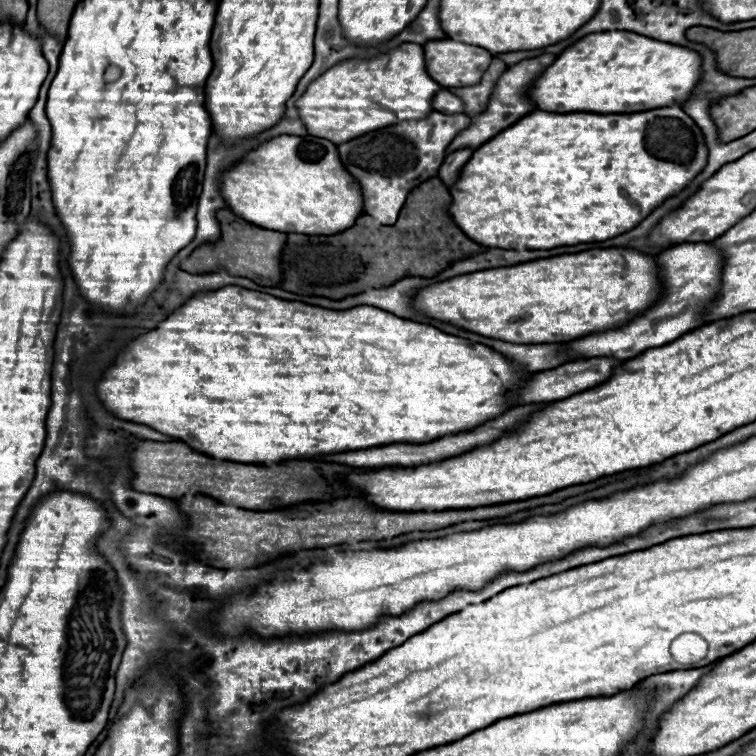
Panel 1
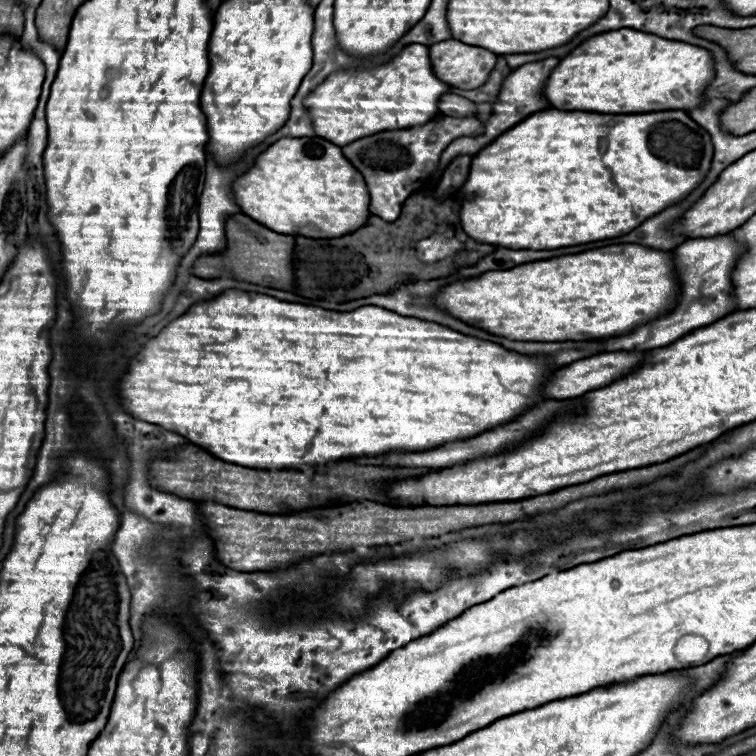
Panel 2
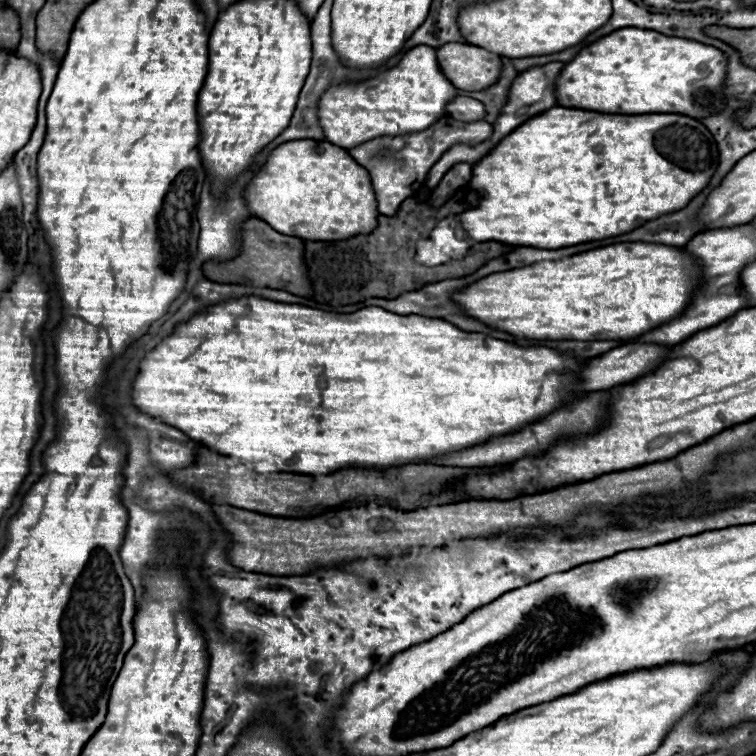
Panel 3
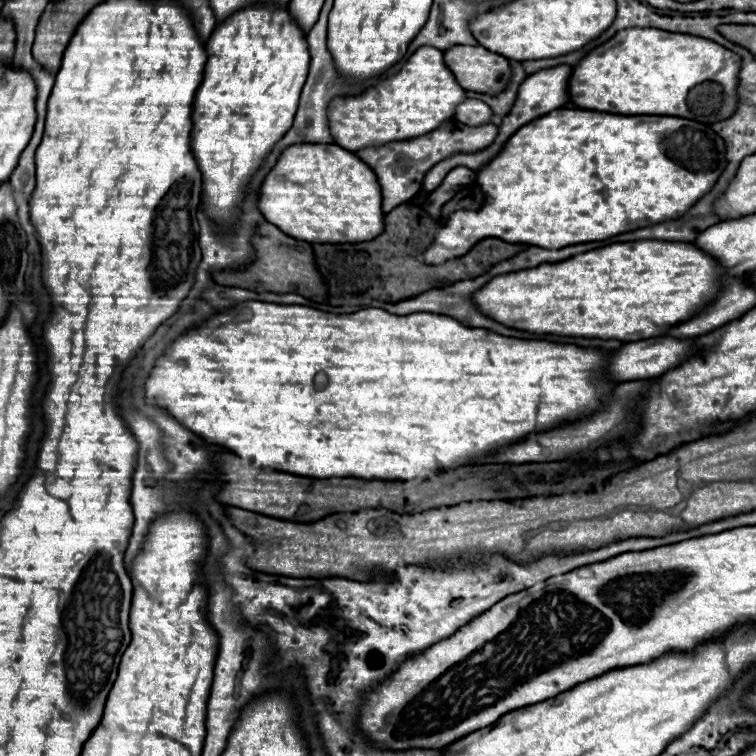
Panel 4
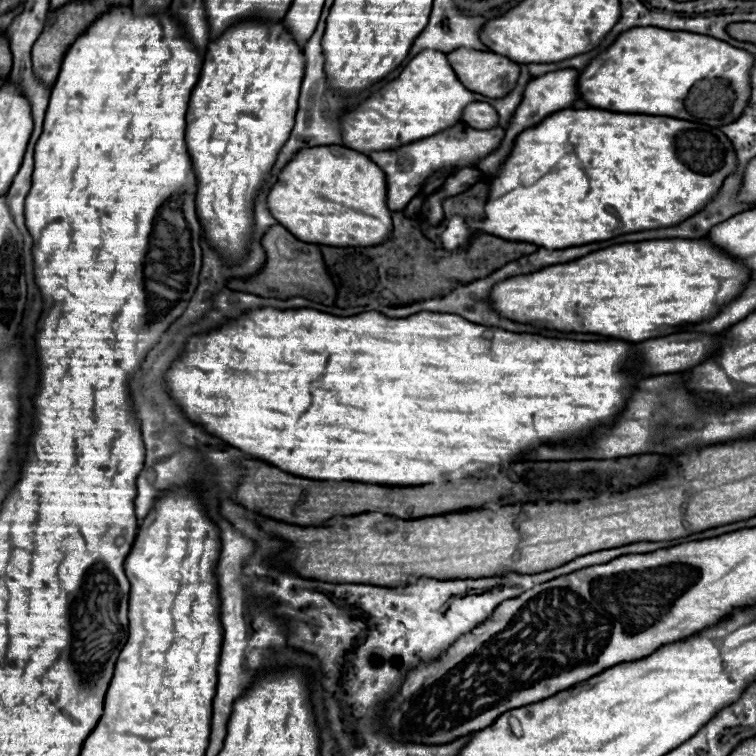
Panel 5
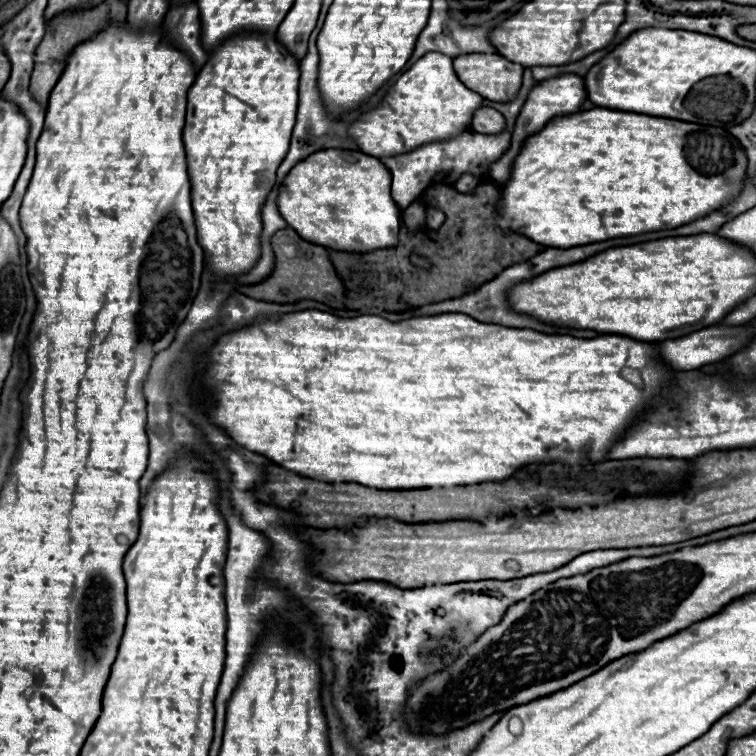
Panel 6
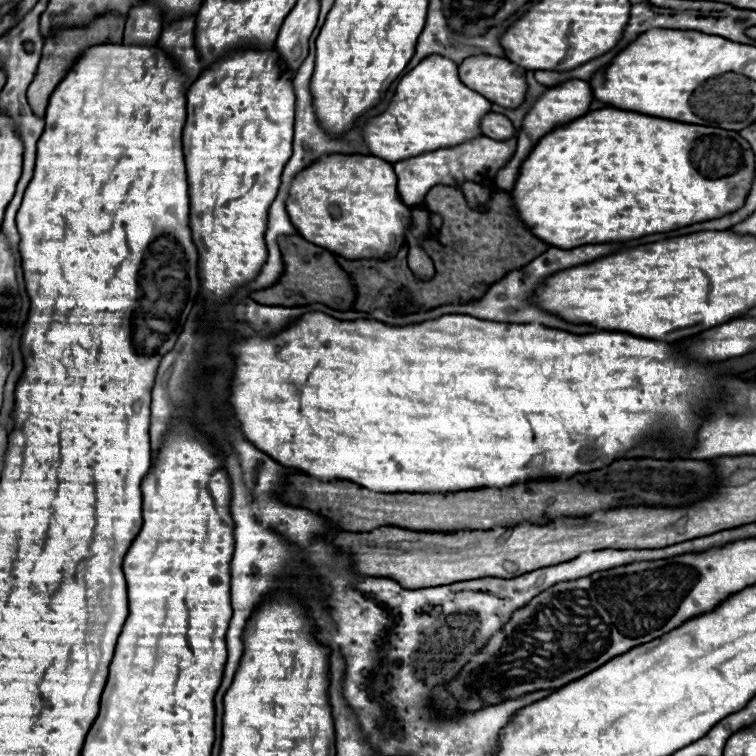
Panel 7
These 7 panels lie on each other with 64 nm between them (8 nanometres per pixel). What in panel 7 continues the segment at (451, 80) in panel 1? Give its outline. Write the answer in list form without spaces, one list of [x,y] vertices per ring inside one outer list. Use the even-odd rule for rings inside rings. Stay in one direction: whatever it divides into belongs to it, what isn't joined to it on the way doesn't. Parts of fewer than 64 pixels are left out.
[[[472,56],[458,64],[458,72],[468,88],[504,108],[518,108],[524,102],[526,70],[504,58]]]

